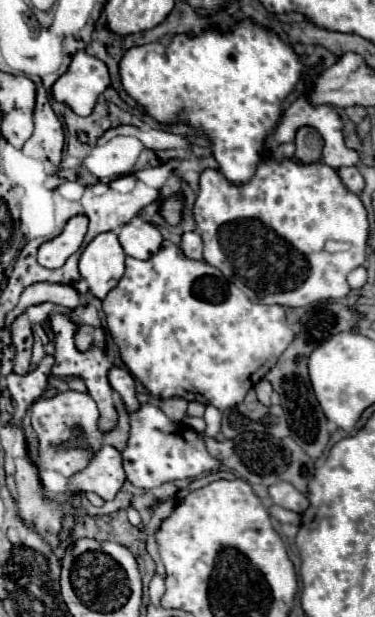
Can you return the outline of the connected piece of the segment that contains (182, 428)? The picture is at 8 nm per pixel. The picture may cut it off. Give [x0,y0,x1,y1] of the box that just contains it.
[121,404,221,488]

